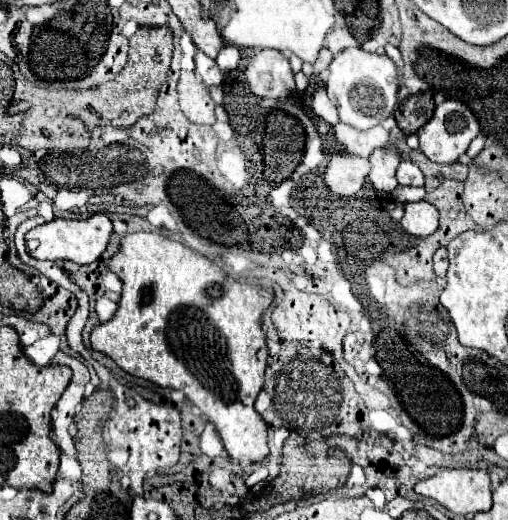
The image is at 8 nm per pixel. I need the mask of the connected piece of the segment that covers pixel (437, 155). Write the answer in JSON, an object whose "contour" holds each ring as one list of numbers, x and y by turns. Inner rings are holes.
{"contour":[[447,98,443,104,439,104,431,116,431,120,419,130,419,150,437,164,453,164,461,156,465,156,471,140,479,134,481,126,477,116,457,98]]}

